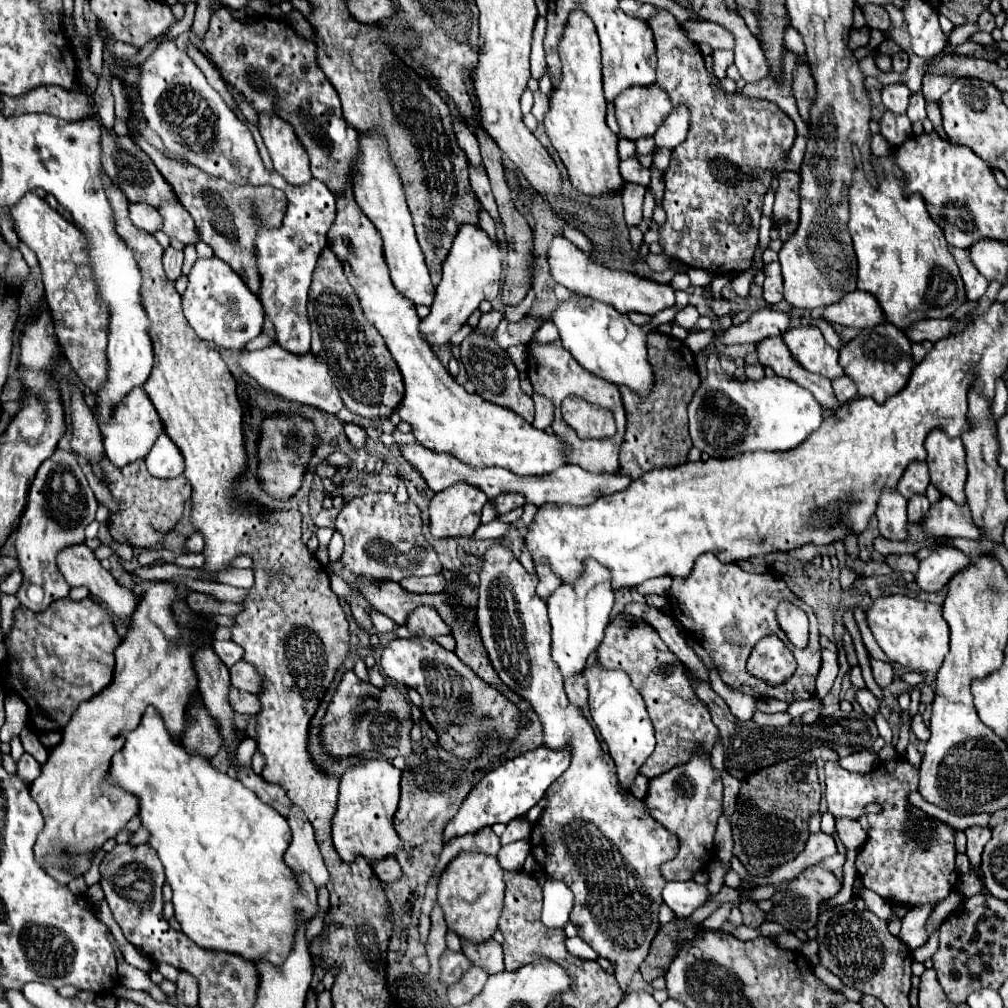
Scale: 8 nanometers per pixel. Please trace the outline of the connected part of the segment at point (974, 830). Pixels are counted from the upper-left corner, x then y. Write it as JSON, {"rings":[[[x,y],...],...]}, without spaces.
{"rings":[[[967,827],[965,835],[967,835],[967,857],[969,857],[971,865],[975,865],[979,869],[983,847],[991,839],[991,829],[987,829],[987,827]]]}

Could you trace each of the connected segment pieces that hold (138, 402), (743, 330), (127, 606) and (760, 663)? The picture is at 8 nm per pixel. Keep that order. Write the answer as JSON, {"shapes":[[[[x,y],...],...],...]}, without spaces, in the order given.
{"shapes":[[[[135,387],[111,413],[109,423],[99,423],[103,443],[105,443],[105,455],[107,459],[117,465],[125,467],[127,463],[133,463],[137,459],[143,459],[151,445],[155,443],[157,435],[163,431],[163,423],[151,403],[151,399],[145,395],[141,387]]],[[[761,309],[743,325],[733,325],[721,335],[723,345],[761,343],[767,337],[781,337],[791,325],[791,315],[777,309]]],[[[83,543],[77,545],[77,547],[67,547],[67,549],[63,549],[59,553],[57,565],[59,565],[59,571],[63,573],[65,581],[69,583],[69,587],[87,587],[89,593],[91,593],[91,597],[99,605],[103,605],[111,615],[115,615],[117,621],[121,621],[123,625],[129,625],[131,623],[133,613],[135,613],[135,609],[139,605],[139,599],[129,589],[125,589],[123,585],[119,585],[113,579],[113,575],[101,567],[101,563],[97,561],[97,557],[93,555],[91,549],[87,549]]],[[[767,635],[755,643],[747,661],[747,669],[771,685],[783,683],[793,675],[793,653],[777,635]]]]}

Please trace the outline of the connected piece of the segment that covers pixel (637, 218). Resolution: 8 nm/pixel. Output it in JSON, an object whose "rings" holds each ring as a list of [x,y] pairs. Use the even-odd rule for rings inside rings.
{"rings":[[[625,183],[621,189],[623,207],[625,207],[625,223],[627,227],[639,227],[643,221],[643,197],[645,187],[637,183]]]}

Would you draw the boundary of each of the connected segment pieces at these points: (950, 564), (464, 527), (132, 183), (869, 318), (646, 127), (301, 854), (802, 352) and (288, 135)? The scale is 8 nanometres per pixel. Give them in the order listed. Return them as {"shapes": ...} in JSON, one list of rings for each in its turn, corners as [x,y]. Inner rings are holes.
{"shapes":[[[[939,547],[927,559],[919,561],[919,569],[915,573],[915,583],[929,593],[939,591],[947,581],[969,565],[969,557],[965,557],[959,549]]],[[[455,483],[441,493],[435,493],[429,505],[431,533],[435,537],[473,535],[479,527],[483,505],[489,501],[479,487]]],[[[103,129],[101,141],[103,141],[103,171],[127,195],[129,203],[143,201],[143,203],[149,203],[153,207],[159,207],[163,201],[169,201],[169,197],[173,197],[173,195],[157,195],[161,185],[165,185],[165,179],[157,171],[153,161],[133,143],[133,139],[129,139],[129,135],[117,137],[113,131],[109,133]],[[161,197],[165,197],[165,199],[161,199]]],[[[853,291],[845,295],[839,303],[829,305],[823,313],[823,319],[841,327],[865,329],[885,323],[885,313],[875,295]]],[[[659,85],[629,87],[615,101],[619,137],[637,141],[653,137],[671,111],[671,99]]],[[[293,807],[287,821],[293,831],[293,841],[291,841],[289,849],[285,851],[287,867],[291,867],[295,871],[295,875],[303,875],[303,873],[309,875],[317,887],[327,885],[329,873],[323,863],[321,851],[315,843],[313,827],[311,827],[309,819],[297,807]]],[[[805,325],[805,327],[789,329],[783,335],[783,339],[787,339],[785,345],[807,371],[819,373],[829,379],[843,375],[843,369],[837,363],[839,353],[827,345],[819,327]]],[[[259,113],[259,133],[279,175],[283,175],[291,185],[305,185],[311,181],[307,153],[289,123],[277,115]]]]}

